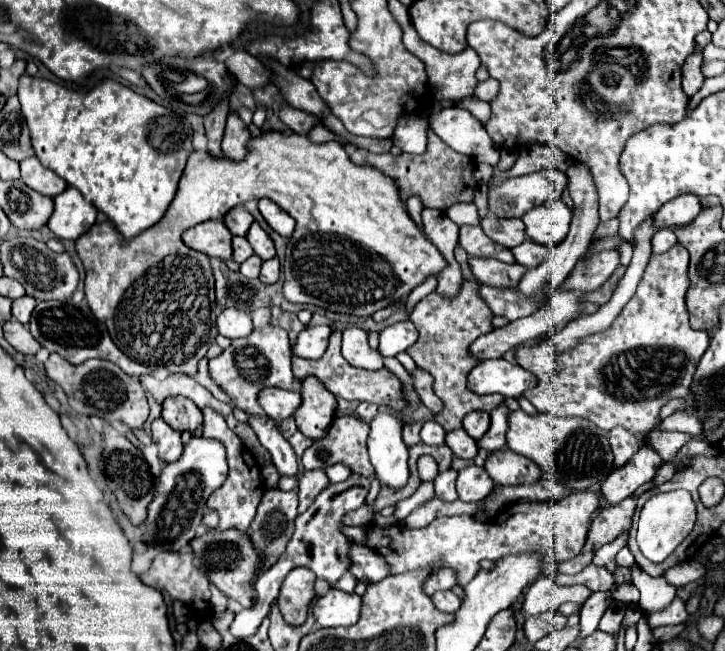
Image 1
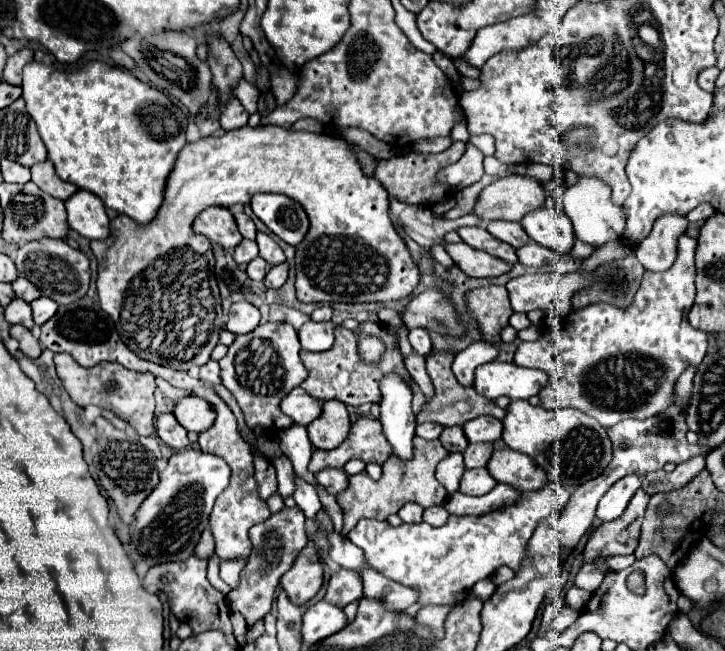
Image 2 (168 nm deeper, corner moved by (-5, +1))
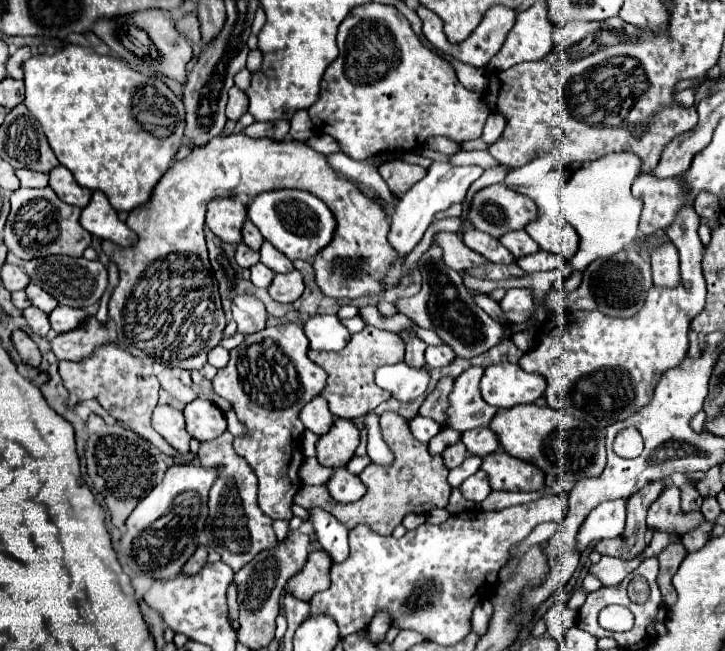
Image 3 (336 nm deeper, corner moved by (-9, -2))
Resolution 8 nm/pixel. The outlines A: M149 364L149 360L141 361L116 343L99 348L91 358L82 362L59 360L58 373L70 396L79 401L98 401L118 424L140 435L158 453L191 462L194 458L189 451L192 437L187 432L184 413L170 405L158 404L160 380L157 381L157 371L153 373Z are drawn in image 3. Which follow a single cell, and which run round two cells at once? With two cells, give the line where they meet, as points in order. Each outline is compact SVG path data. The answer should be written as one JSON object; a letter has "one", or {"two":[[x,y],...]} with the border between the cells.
{"A":{"two":[[157,403],[152,410],[150,418],[153,428],[176,451],[180,453],[190,452]]}}

